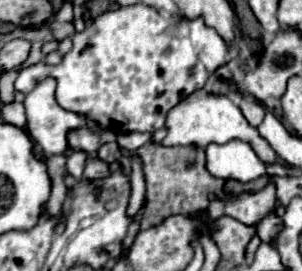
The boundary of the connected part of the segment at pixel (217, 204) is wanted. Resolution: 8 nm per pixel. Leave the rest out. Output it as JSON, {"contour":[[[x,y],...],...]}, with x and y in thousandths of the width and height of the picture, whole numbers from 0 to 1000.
{"contour":[[[894,679],[861,708],[808,708],[788,723],[788,745],[775,731],[762,738],[709,738],[689,760],[689,812],[728,804],[728,797],[768,797],[795,812],[815,834],[854,834],[868,804],[901,790],[914,768],[914,686]]]}

